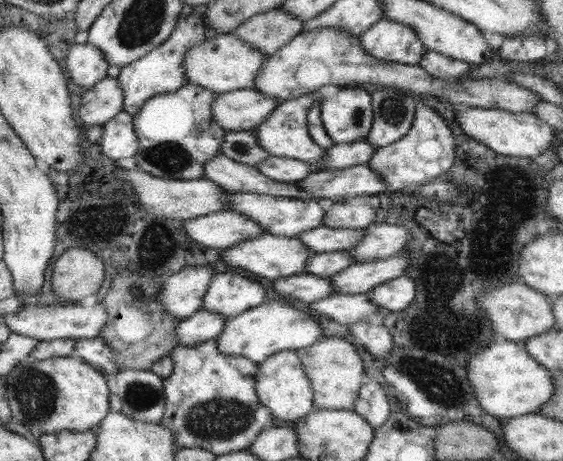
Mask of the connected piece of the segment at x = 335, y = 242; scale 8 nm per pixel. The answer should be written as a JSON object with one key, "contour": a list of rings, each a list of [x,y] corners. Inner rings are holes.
{"contour":[[[324,225],[316,226],[297,238],[317,253],[344,251],[354,248],[364,237],[363,229],[342,230]]]}

